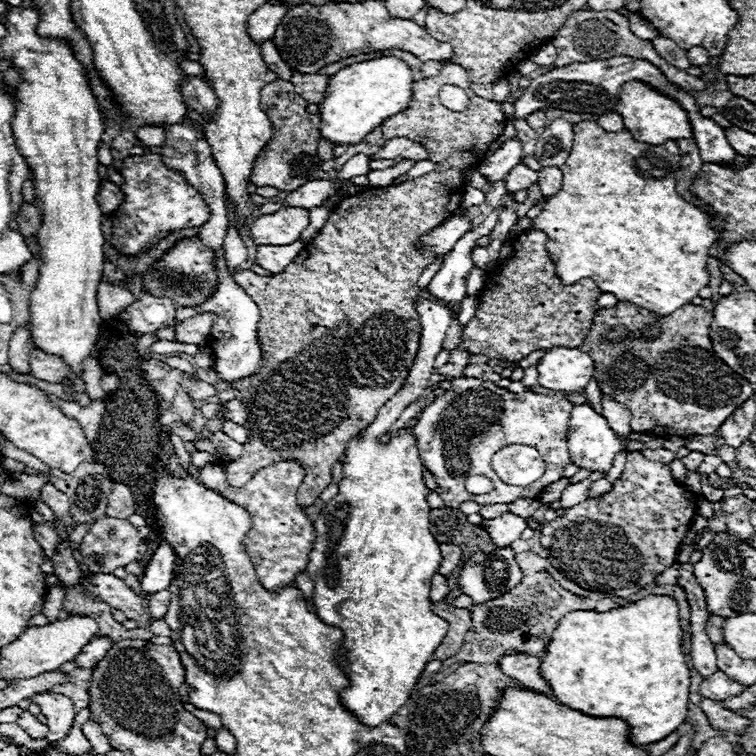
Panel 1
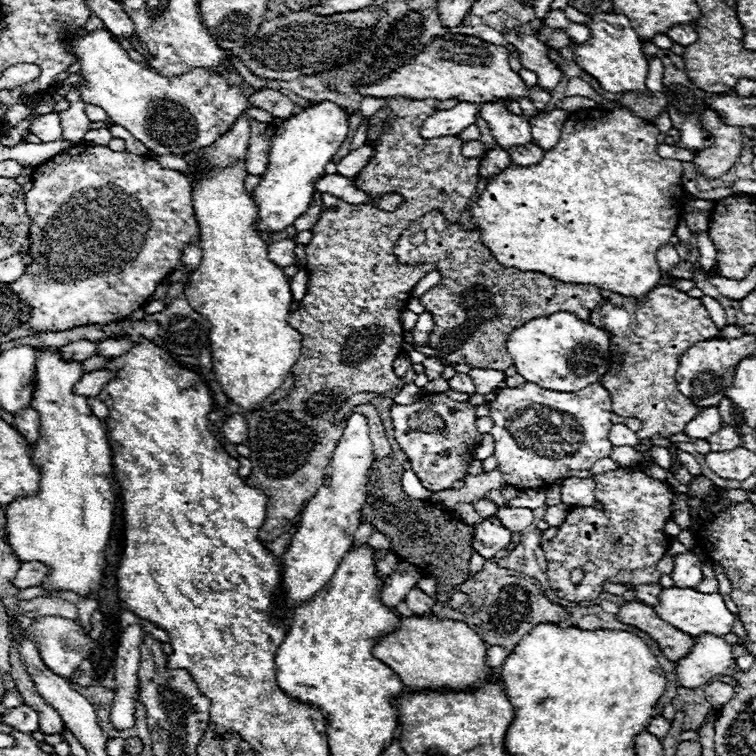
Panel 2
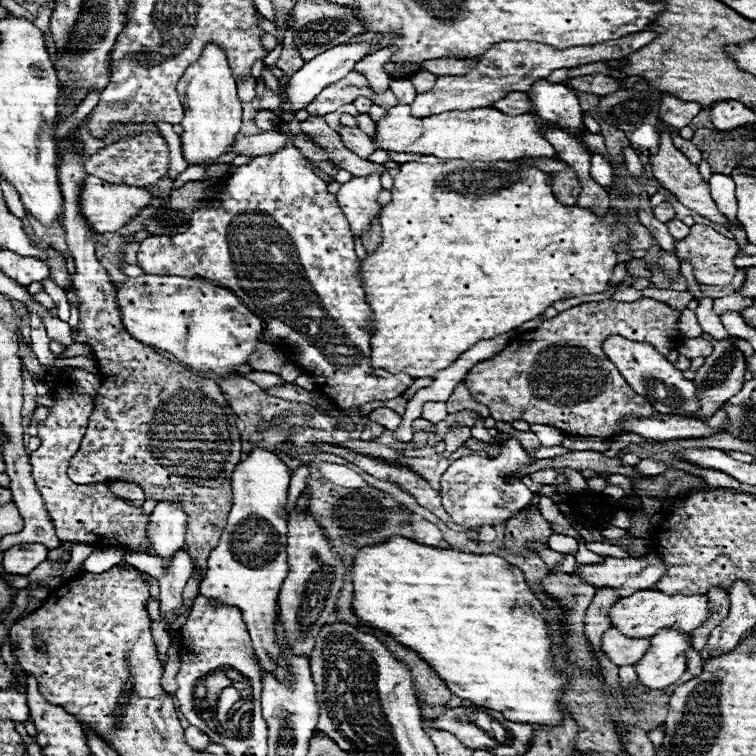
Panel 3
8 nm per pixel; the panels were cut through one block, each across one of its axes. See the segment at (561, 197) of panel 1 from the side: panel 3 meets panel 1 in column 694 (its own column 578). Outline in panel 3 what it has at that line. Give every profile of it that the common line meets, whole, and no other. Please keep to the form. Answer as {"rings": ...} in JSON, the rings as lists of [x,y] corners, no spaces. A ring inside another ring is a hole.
{"rings":[[[420,156],[414,162],[402,164],[398,176],[392,186],[392,202],[382,206],[380,224],[382,224],[382,244],[376,252],[368,254],[360,260],[360,280],[364,282],[364,292],[368,306],[372,308],[372,366],[384,368],[388,372],[406,372],[412,378],[434,376],[436,372],[448,368],[460,354],[472,348],[480,340],[494,338],[498,334],[510,332],[524,322],[536,318],[556,300],[574,298],[574,296],[590,296],[606,290],[606,284],[616,266],[614,246],[628,240],[628,230],[624,224],[614,224],[616,216],[610,210],[602,220],[594,216],[590,210],[580,206],[562,206],[550,188],[552,176],[538,168],[520,168],[520,162],[466,162],[466,160],[436,160],[436,156]]]}

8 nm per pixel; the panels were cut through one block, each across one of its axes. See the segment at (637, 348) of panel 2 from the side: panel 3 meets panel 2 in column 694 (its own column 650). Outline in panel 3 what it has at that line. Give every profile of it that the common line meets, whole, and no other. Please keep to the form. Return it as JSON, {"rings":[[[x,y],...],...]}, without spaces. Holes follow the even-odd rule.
{"rings":[[[640,298],[640,300],[636,300],[636,302],[616,302],[616,300],[604,300],[604,302],[588,302],[588,304],[580,304],[580,306],[574,306],[574,308],[570,308],[570,310],[564,310],[564,312],[560,312],[558,316],[554,316],[554,318],[550,318],[550,320],[546,320],[546,322],[542,322],[536,330],[532,330],[532,332],[526,332],[526,334],[522,334],[518,340],[514,340],[510,346],[506,346],[500,354],[496,354],[494,358],[488,358],[488,360],[484,360],[484,362],[478,362],[468,374],[466,374],[466,386],[468,386],[468,390],[472,392],[472,396],[474,396],[474,400],[478,400],[480,404],[484,404],[484,406],[488,406],[490,408],[490,414],[492,414],[492,418],[494,420],[498,420],[498,422],[514,422],[514,420],[526,420],[528,424],[546,424],[546,426],[554,426],[554,428],[558,428],[558,430],[562,430],[562,432],[566,432],[566,434],[580,434],[580,436],[596,436],[596,438],[602,438],[602,440],[606,440],[606,438],[612,438],[616,432],[618,432],[618,422],[622,422],[622,420],[626,420],[628,416],[632,416],[632,418],[648,418],[648,416],[652,416],[652,412],[654,412],[654,408],[648,404],[648,400],[646,398],[642,398],[642,396],[638,396],[636,392],[632,392],[632,388],[624,382],[624,378],[620,376],[620,372],[616,370],[616,366],[604,356],[604,352],[602,352],[602,342],[608,338],[608,336],[614,336],[614,334],[618,334],[618,336],[624,336],[624,338],[628,338],[628,340],[634,340],[634,342],[648,342],[648,344],[652,344],[660,354],[668,354],[668,350],[672,348],[672,344],[674,344],[674,340],[678,338],[678,332],[676,332],[676,322],[678,322],[678,312],[674,312],[668,304],[662,304],[662,302],[658,302],[658,300],[652,300],[652,298]]]}

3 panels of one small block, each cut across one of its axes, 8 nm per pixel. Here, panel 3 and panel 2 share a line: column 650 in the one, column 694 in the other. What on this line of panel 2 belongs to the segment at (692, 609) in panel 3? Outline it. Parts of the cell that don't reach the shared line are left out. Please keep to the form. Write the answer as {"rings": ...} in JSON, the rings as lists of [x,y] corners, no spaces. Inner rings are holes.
{"rings":[[[662,588],[658,596],[658,604],[652,606],[656,608],[656,614],[662,620],[668,620],[674,628],[680,628],[682,632],[688,632],[690,636],[700,636],[700,634],[714,634],[714,636],[724,636],[732,630],[734,624],[734,614],[726,608],[724,598],[714,592],[714,594],[702,594],[696,592],[694,588]]]}

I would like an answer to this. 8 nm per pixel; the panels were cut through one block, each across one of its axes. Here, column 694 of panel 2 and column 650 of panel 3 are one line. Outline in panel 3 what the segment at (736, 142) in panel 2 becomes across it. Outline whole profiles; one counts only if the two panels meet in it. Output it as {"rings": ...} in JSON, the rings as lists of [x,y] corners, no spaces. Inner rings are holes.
{"rings":[[[662,122],[658,124],[658,128],[660,128],[662,142],[660,142],[660,146],[658,146],[658,152],[652,154],[652,156],[648,158],[648,162],[652,164],[652,174],[654,174],[654,178],[660,182],[662,188],[666,188],[668,192],[672,192],[672,194],[674,194],[674,196],[676,196],[686,208],[694,210],[696,214],[700,214],[700,216],[704,216],[704,218],[708,218],[708,220],[712,220],[712,222],[728,224],[726,218],[718,212],[714,200],[710,198],[710,188],[708,188],[708,184],[702,180],[698,168],[692,166],[692,164],[686,160],[686,156],[684,156],[680,150],[674,148],[674,144],[672,144],[672,136],[670,136],[670,130],[668,130]]]}

